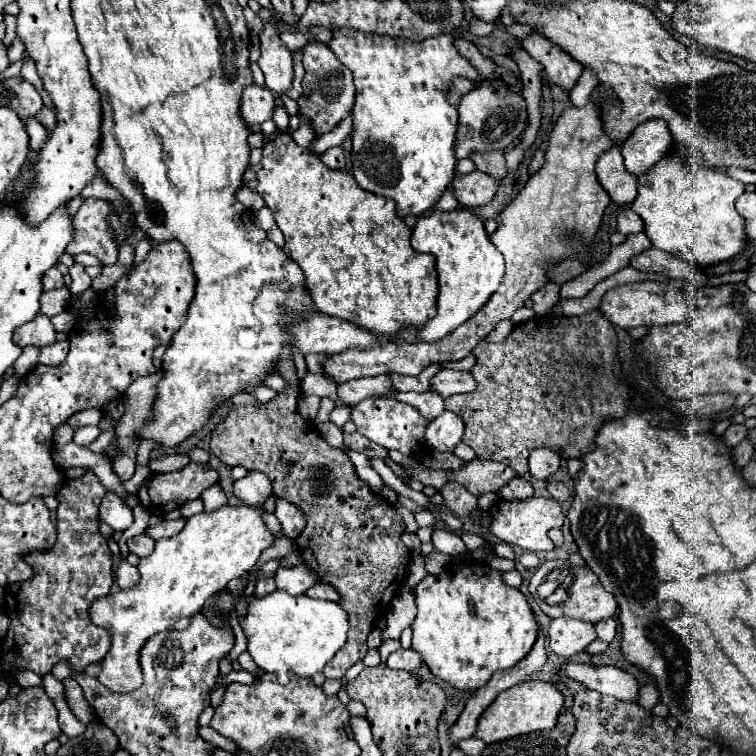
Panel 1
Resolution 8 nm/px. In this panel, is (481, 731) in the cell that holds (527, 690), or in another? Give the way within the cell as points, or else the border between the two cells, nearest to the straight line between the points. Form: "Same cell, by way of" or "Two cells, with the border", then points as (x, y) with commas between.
Same cell, by way of (508, 711)

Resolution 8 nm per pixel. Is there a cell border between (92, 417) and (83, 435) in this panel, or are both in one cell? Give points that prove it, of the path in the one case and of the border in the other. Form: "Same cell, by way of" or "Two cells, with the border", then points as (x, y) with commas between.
Two cells, with the border (74, 430), (78, 429), (78, 427), (83, 426), (99, 426)

